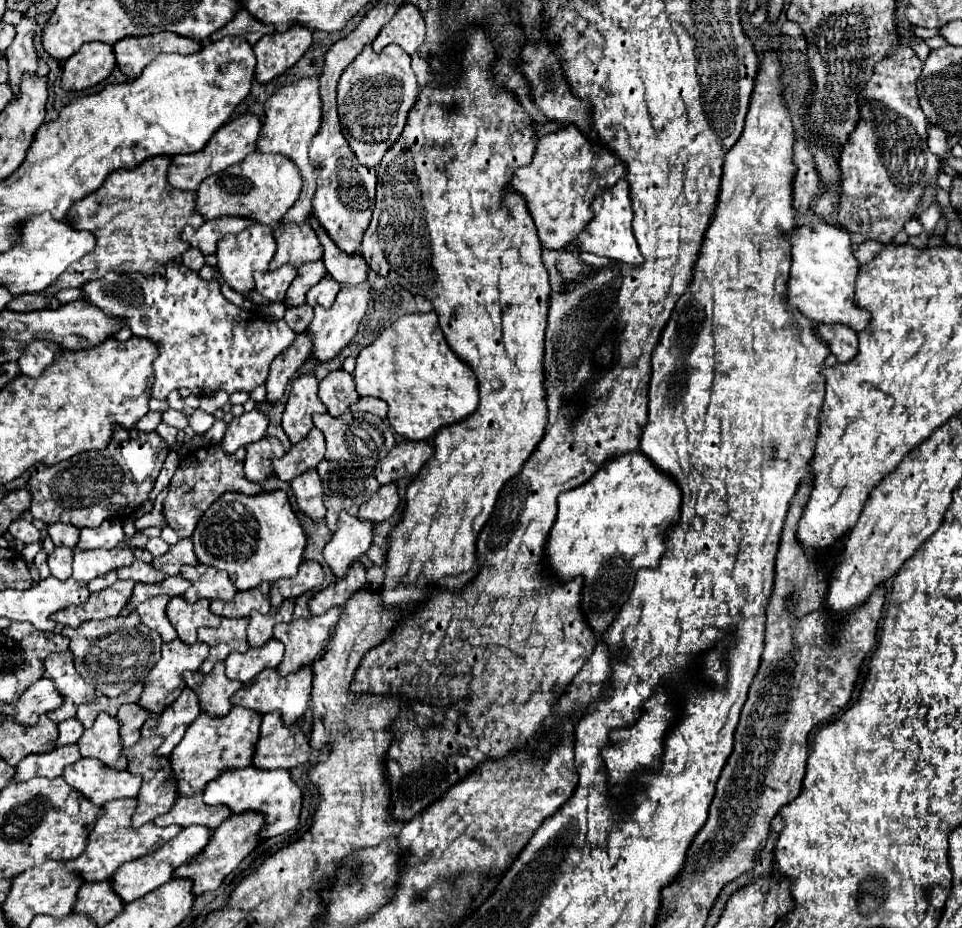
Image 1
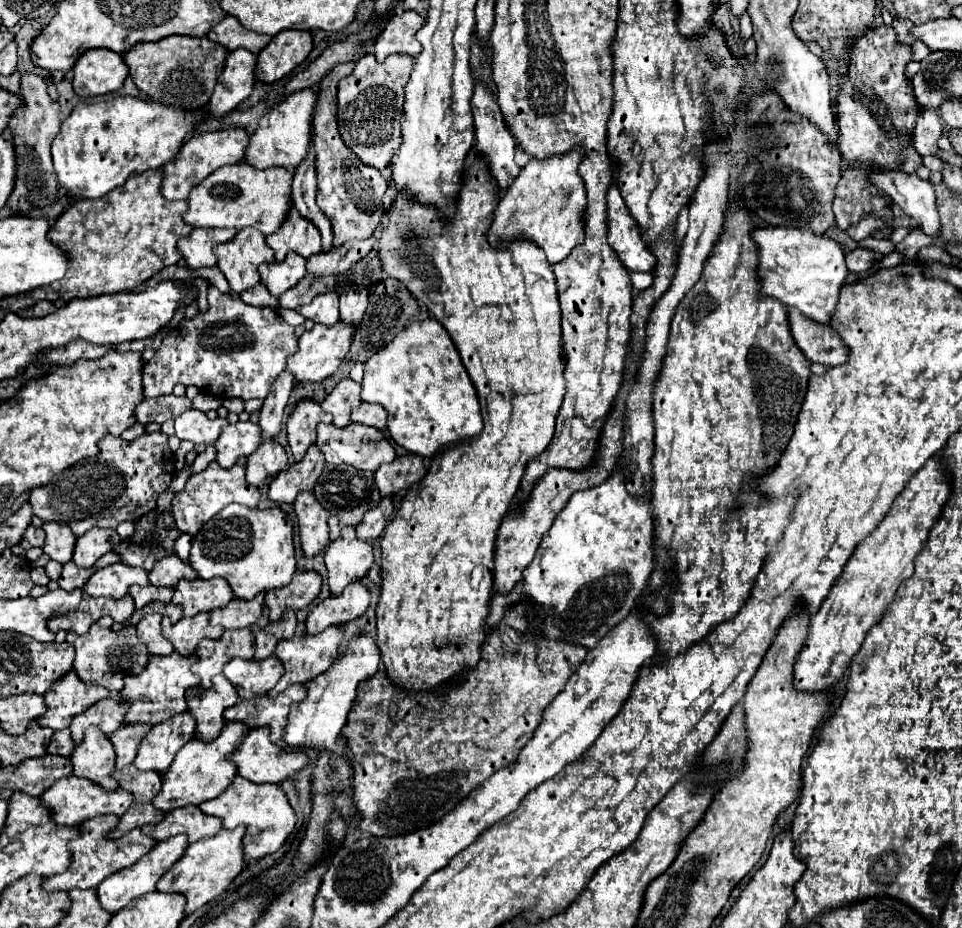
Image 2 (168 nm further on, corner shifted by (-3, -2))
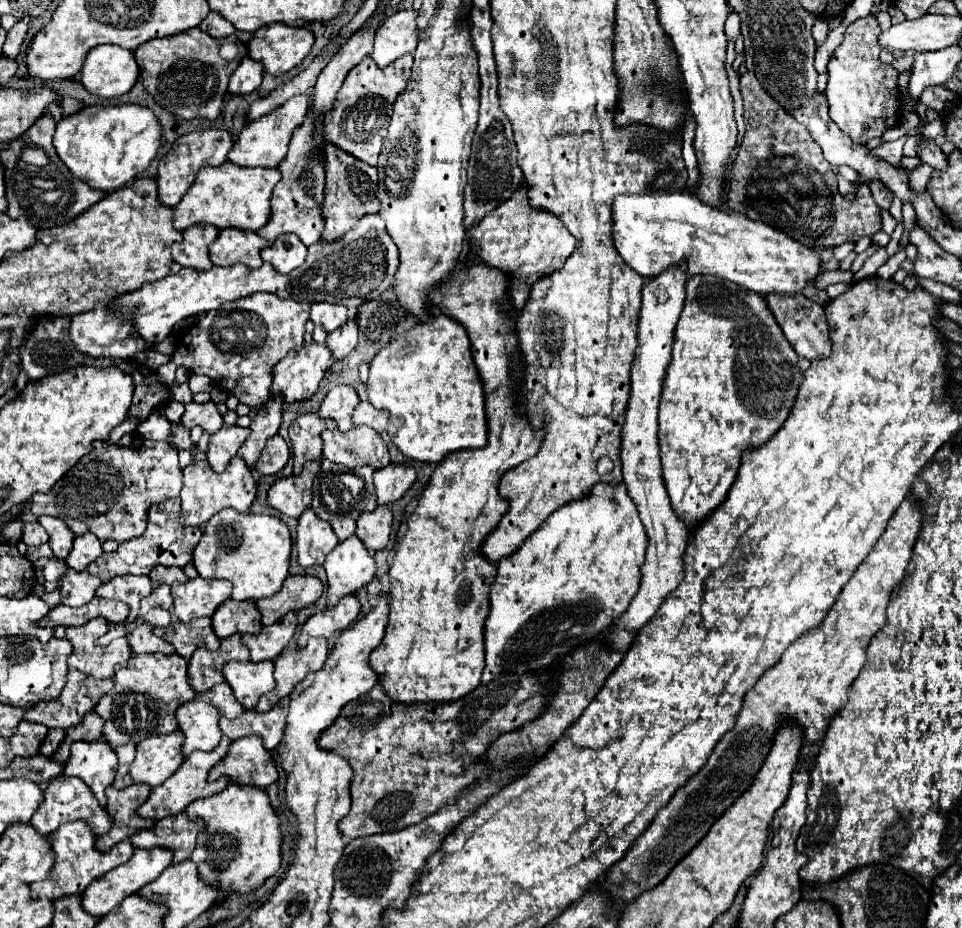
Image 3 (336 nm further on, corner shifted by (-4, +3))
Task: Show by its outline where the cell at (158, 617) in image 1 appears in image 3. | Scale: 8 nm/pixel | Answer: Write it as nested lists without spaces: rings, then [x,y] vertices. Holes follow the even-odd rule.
[[[143,622],[137,628],[131,630],[129,634],[129,642],[135,654],[143,654],[143,652],[161,652],[161,654],[173,654],[173,646],[169,642],[165,642],[163,638],[153,634],[153,626]]]

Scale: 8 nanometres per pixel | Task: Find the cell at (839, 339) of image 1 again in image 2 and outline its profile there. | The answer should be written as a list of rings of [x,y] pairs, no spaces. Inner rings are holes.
[[[788,307],[788,325],[794,343],[806,355],[808,361],[822,365],[846,363],[848,349],[830,325],[814,323],[814,319],[806,319],[806,315],[790,307]]]

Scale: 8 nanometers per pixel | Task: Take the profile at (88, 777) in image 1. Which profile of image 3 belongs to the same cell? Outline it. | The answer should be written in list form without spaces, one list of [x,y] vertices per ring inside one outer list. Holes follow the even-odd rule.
[[[59,776],[53,778],[49,782],[49,786],[45,788],[45,798],[39,804],[39,808],[35,810],[31,824],[35,826],[35,830],[39,834],[51,834],[55,832],[59,826],[73,822],[73,820],[87,820],[95,832],[95,836],[105,834],[111,828],[111,814],[109,810],[105,810],[97,798],[91,794],[91,788],[87,784],[83,784],[79,778],[71,778],[71,776]]]

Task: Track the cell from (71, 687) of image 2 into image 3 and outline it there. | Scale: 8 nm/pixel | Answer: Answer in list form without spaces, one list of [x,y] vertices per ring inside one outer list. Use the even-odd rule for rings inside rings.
[[[69,670],[67,684],[59,698],[37,702],[27,710],[25,720],[45,724],[47,728],[63,728],[79,724],[79,720],[95,708],[99,698],[113,688],[113,680],[97,680],[79,670]]]

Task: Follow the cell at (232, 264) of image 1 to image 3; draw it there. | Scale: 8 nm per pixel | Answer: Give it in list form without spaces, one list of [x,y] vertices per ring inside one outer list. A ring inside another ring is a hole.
[[[221,230],[217,240],[209,246],[209,256],[217,266],[245,264],[249,268],[259,268],[263,262],[259,258],[261,248],[269,246],[267,240],[251,230]]]

